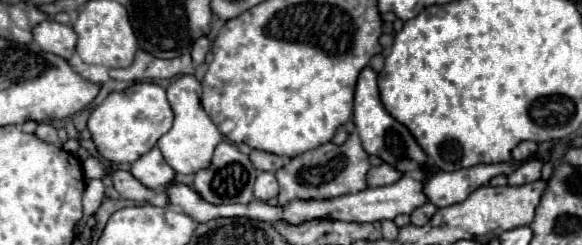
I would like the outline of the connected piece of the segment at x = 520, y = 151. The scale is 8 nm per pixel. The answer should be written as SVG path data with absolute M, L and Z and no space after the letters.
M520 142L520 144L512 150L512 158L514 158L516 162L520 162L520 160L530 158L530 156L536 154L536 152L538 152L538 144L536 144L536 142Z

